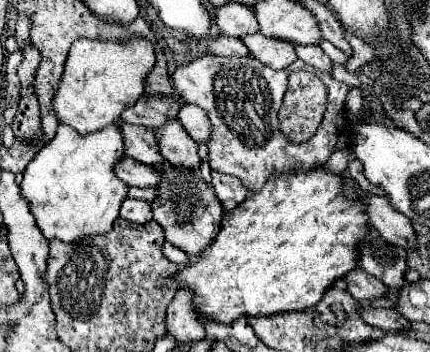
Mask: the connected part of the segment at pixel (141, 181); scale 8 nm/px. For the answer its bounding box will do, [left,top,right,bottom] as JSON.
[115,156,159,188]

